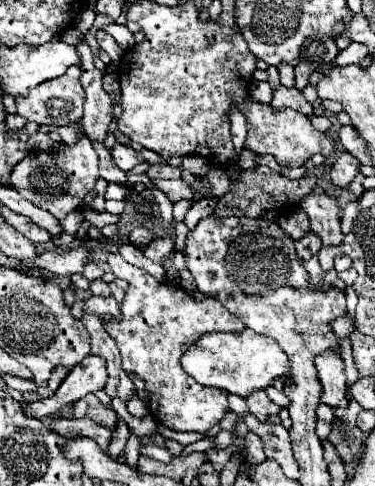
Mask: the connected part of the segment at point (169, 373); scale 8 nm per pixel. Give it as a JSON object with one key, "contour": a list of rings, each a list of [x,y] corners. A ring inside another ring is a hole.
{"contour":[[[118,253],[108,255],[108,265],[116,277],[128,281],[124,301],[120,303],[122,317],[104,321],[104,329],[118,343],[122,369],[144,381],[150,413],[164,427],[174,431],[210,431],[228,413],[228,391],[196,383],[182,369],[180,357],[206,333],[242,333],[246,325],[216,299],[200,301],[184,293],[176,283],[158,283],[146,271],[126,263]]]}

